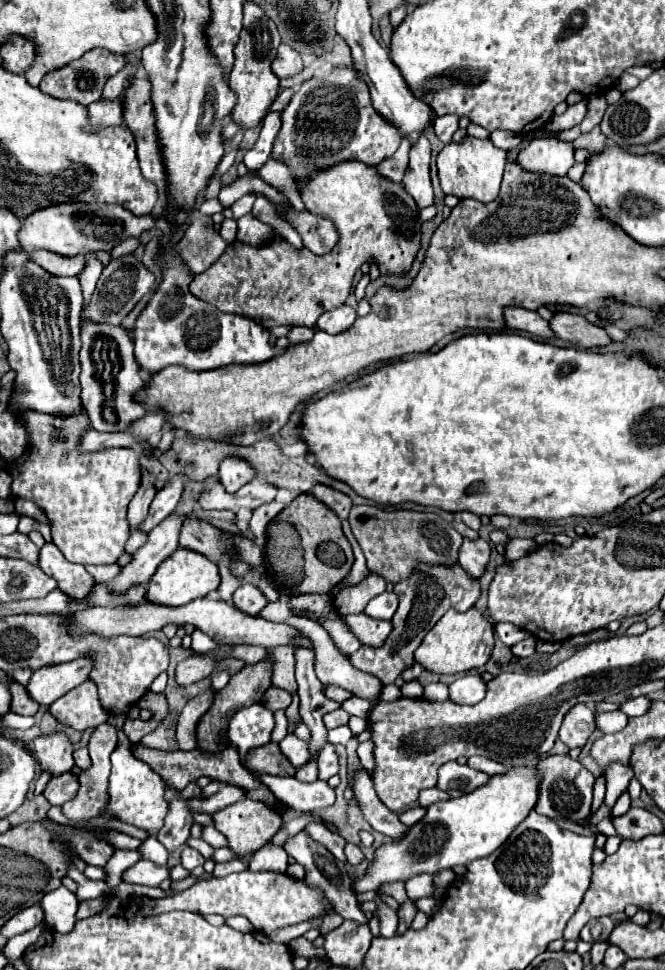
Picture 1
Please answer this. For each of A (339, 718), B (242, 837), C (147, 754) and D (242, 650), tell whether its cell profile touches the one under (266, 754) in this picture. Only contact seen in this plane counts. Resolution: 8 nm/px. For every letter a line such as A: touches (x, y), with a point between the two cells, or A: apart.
A: apart
B: apart
C: touches (248, 769)
D: apart

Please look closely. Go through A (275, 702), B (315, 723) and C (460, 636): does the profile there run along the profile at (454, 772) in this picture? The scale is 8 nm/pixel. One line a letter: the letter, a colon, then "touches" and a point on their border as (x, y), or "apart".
A: apart
B: apart
C: apart

